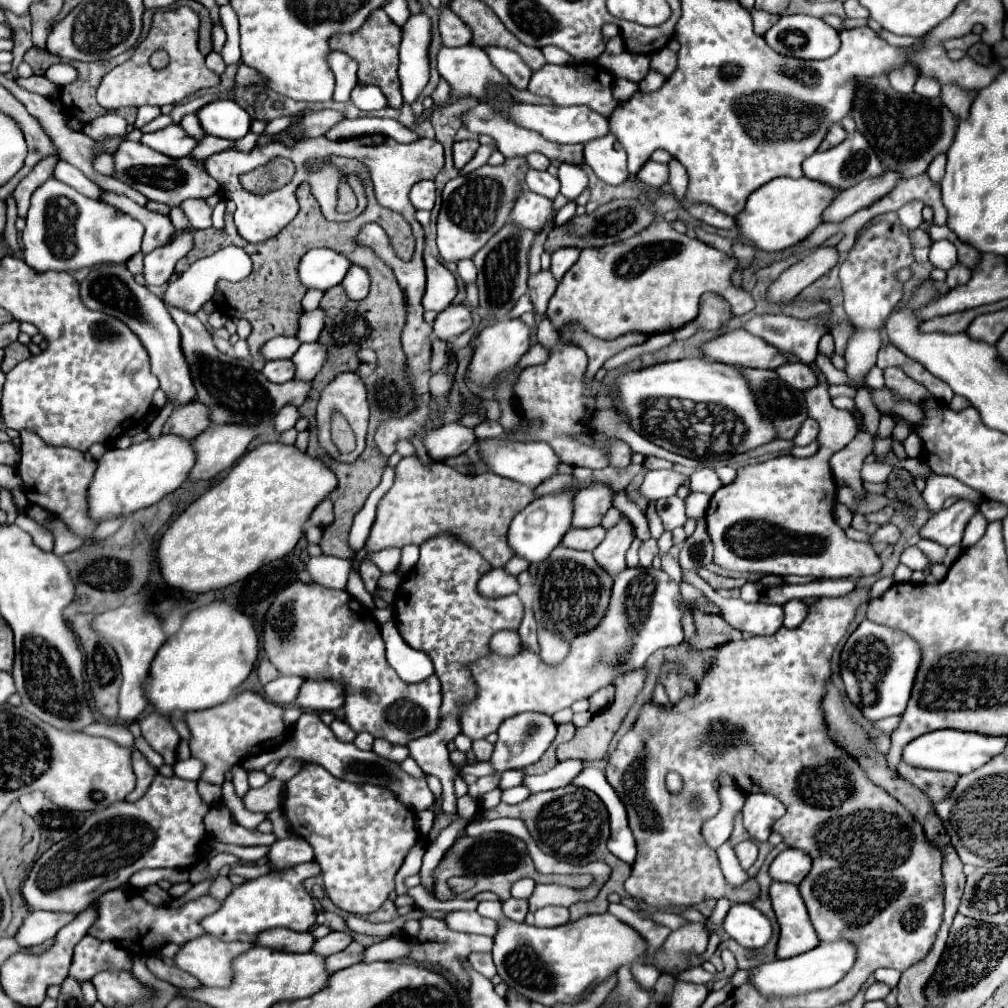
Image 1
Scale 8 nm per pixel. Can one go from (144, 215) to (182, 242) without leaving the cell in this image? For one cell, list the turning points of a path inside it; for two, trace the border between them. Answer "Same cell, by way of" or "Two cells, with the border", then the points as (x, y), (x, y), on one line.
Two cells, with the border (145, 255), (149, 254), (150, 252), (152, 252), (152, 250), (155, 250), (160, 246), (165, 246), (170, 241), (170, 238), (173, 238), (175, 231)

